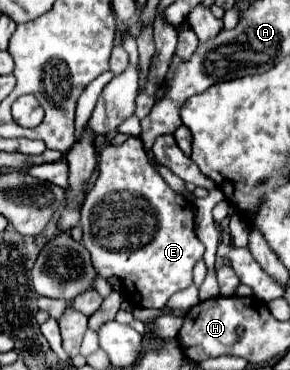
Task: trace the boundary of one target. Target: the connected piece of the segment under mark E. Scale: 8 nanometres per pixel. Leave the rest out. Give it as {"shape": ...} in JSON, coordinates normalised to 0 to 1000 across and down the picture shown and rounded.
{"shape":[[[445,370],[431,386],[417,392],[369,392],[348,403],[341,414],[341,478],[328,489],[328,505],[314,516],[300,516],[293,527],[293,543],[286,543],[286,559],[279,559],[279,614],[293,624],[293,673],[314,684],[314,711],[328,711],[328,732],[348,743],[348,749],[376,749],[376,743],[397,743],[417,754],[417,770],[431,786],[431,803],[459,819],[459,824],[479,824],[479,830],[534,830],[534,835],[562,835],[576,808],[652,776],[659,759],[666,759],[666,716],[700,695],[707,684],[707,668],[700,657],[679,646],[672,635],[672,559],[659,543],[645,543],[631,527],[590,516],[590,505],[576,505],[576,495],[562,495],[562,478],[528,457],[528,446],[514,441],[500,408],[493,408],[493,386],[479,370]]]}

